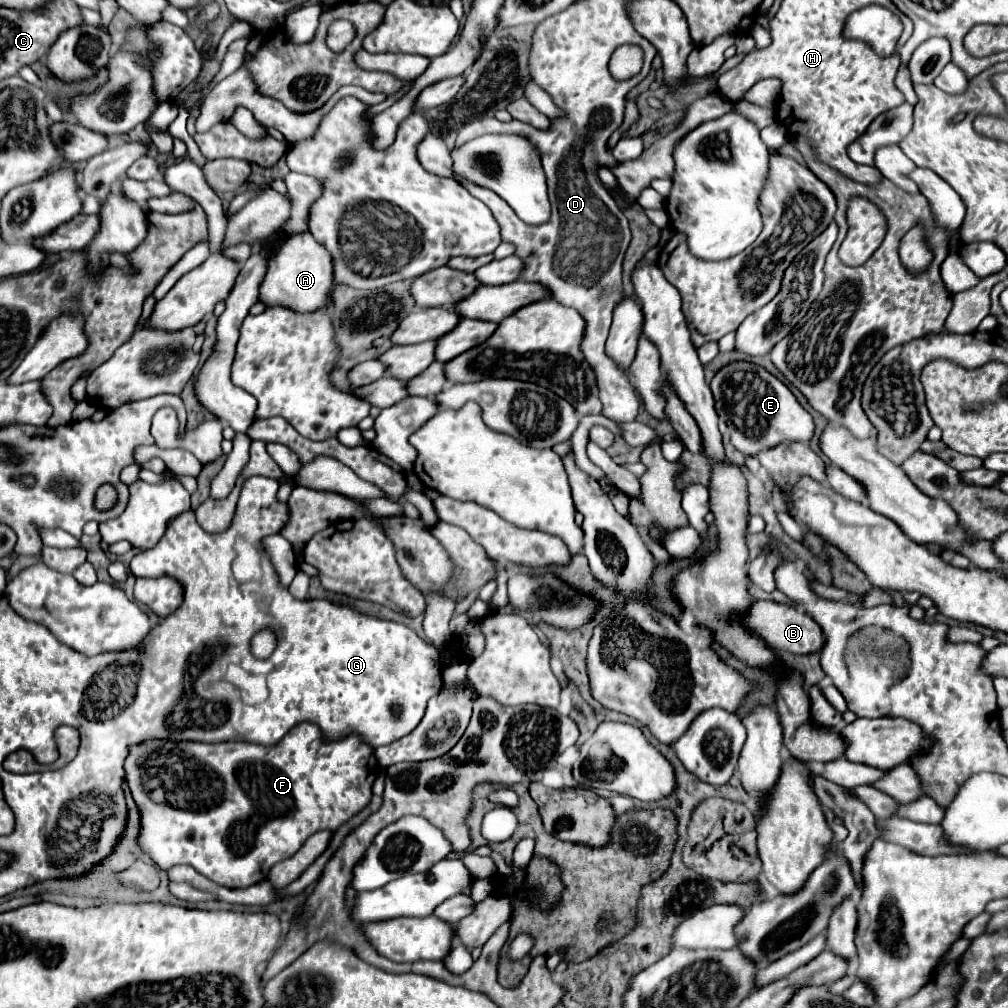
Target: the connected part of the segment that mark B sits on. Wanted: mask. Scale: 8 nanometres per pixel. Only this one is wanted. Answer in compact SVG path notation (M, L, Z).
M758 600L746 612L744 624L748 626L748 630L762 636L762 640L766 640L780 654L800 654L800 656L804 656L804 654L816 654L824 648L824 634L822 634L820 624L812 616L808 616L808 614L796 610L794 606L788 606L788 604Z

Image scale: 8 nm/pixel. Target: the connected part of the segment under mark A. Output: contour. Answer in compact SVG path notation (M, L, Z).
M304 232L302 236L292 236L292 240L284 240L284 244L276 248L272 260L268 262L268 276L260 286L260 302L266 308L284 306L298 314L310 314L322 308L330 308L334 306L332 270L334 268L332 268L330 252L322 244L318 244L310 232Z

